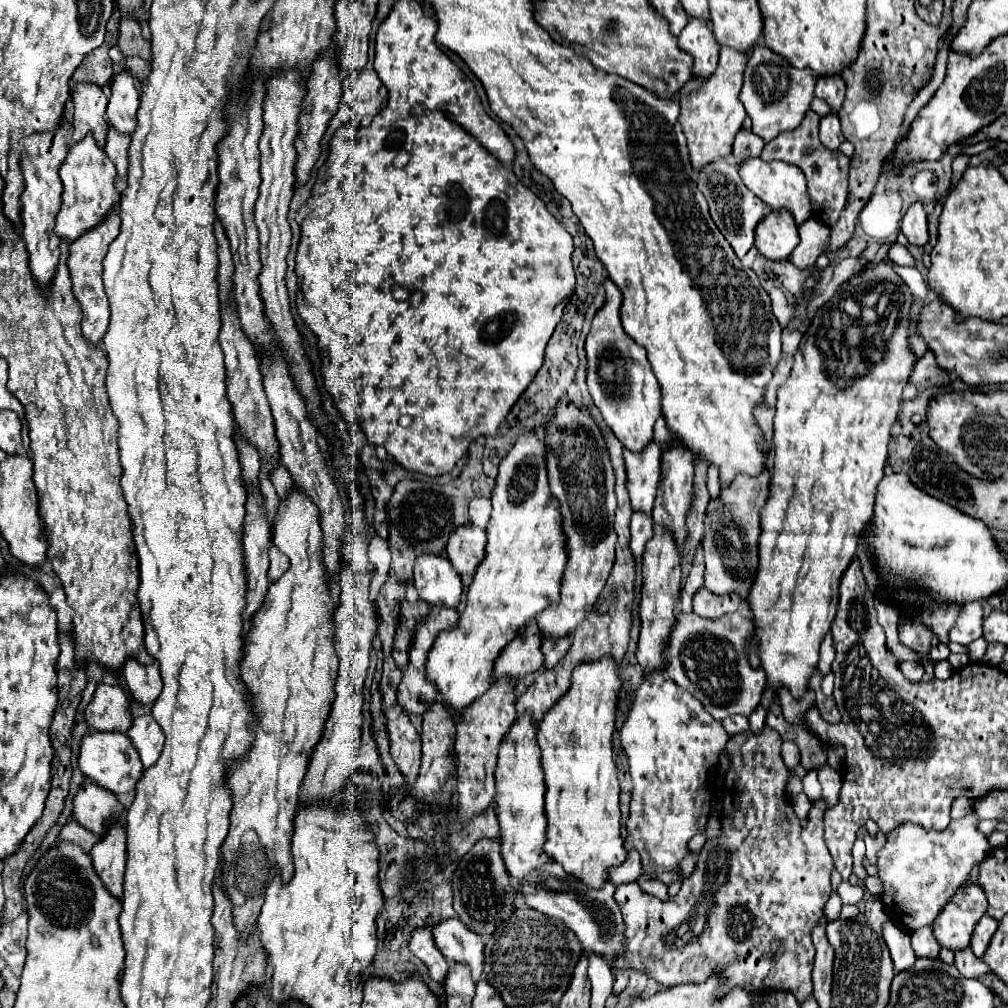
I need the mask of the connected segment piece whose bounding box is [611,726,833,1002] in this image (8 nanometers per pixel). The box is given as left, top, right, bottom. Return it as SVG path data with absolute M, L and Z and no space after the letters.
M767 726L761 734L747 732L729 740L731 768L725 776L723 790L723 834L721 838L709 840L701 848L695 872L683 880L675 898L667 898L663 902L651 894L641 892L637 882L617 886L615 902L623 914L625 942L623 950L611 964L613 976L627 966L629 970L645 972L663 988L693 982L701 984L709 976L719 976L719 998L723 998L735 986L747 992L765 988L773 988L777 992L787 990L797 998L797 1002L803 1002L813 994L811 968L815 952L811 930L823 916L823 908L833 892L829 882L833 858L825 848L823 834L803 834L803 826L789 806L785 792L789 770L779 754L781 742L781 736Z

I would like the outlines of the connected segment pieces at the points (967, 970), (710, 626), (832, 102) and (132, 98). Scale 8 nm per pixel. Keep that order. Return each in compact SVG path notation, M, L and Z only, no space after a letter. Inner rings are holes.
M971 948L955 952L955 966L965 978L983 978L989 972L989 968L985 968L985 962L973 956Z
M677 612L675 614L675 624L673 630L669 634L669 642L665 646L665 674L683 690L691 692L703 706L705 710L715 718L715 720L723 720L725 716L733 716L733 714L741 714L741 716L749 716L761 700L761 694L765 690L765 672L761 672L759 668L751 668L749 660L747 660L747 638L753 632L753 620L751 618L743 618L739 612L729 614L729 616L721 616L717 620L709 620L709 618L701 618L693 612L683 614Z
M821 76L817 78L817 86L815 86L815 96L825 100L831 110L837 114L843 100L845 100L845 82L841 76Z
M121 72L111 82L111 98L107 106L107 118L121 134L131 134L137 126L139 94L133 86L129 72Z

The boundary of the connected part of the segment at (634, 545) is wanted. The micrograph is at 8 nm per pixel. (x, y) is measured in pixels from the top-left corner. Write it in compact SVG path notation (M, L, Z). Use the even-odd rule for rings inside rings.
M633 514L629 550L631 550L631 556L633 556L635 564L641 562L641 554L645 550L645 544L649 542L649 536L653 536L653 518L651 516L641 516L641 514Z

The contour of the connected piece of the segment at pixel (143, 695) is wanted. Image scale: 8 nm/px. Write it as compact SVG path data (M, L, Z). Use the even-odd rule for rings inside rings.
M131 658L121 668L121 674L123 674L129 696L137 704L147 706L147 704L153 704L159 698L159 694L161 694L161 676L157 674L157 664L143 666L143 664L139 664L137 660Z

